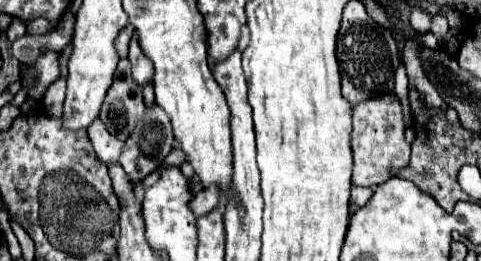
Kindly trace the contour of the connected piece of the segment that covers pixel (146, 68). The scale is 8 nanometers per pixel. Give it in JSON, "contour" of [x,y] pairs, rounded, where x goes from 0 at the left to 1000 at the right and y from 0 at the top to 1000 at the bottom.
{"contour":[[[279,126],[279,142],[274,142],[274,157],[268,169],[266,226],[270,226],[270,249],[274,249],[274,295],[283,303],[283,326],[299,333],[304,318],[312,318],[316,295],[320,295],[320,257],[299,218],[299,203],[295,203],[295,188],[287,172],[283,126]]]}

